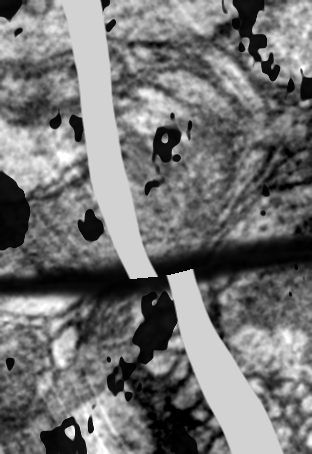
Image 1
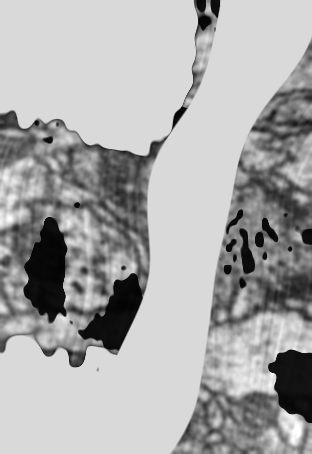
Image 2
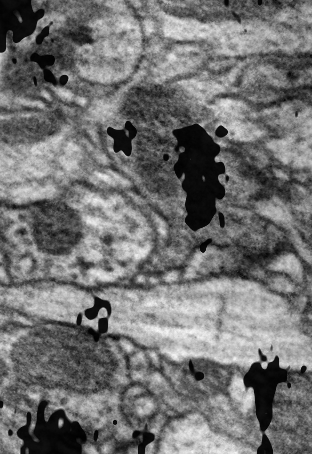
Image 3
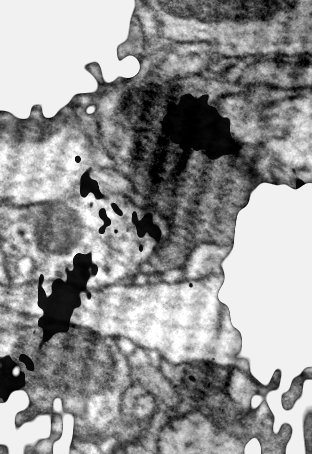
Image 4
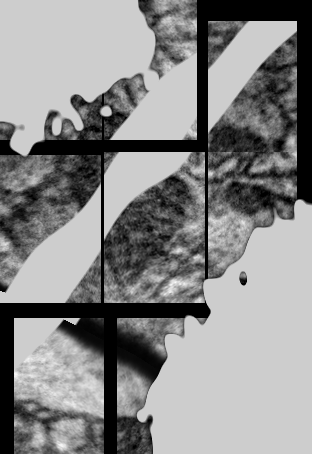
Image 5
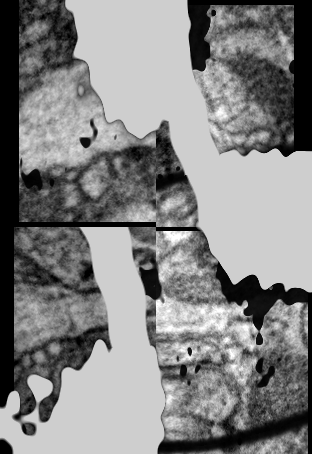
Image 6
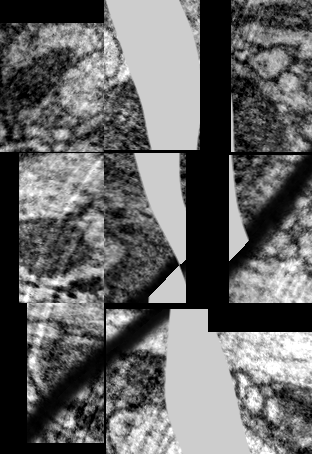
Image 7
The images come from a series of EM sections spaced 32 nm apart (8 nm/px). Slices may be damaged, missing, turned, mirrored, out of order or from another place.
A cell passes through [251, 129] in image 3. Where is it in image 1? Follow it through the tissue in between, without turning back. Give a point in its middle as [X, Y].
[159, 107]

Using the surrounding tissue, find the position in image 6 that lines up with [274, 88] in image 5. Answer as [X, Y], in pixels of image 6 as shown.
[283, 18]

